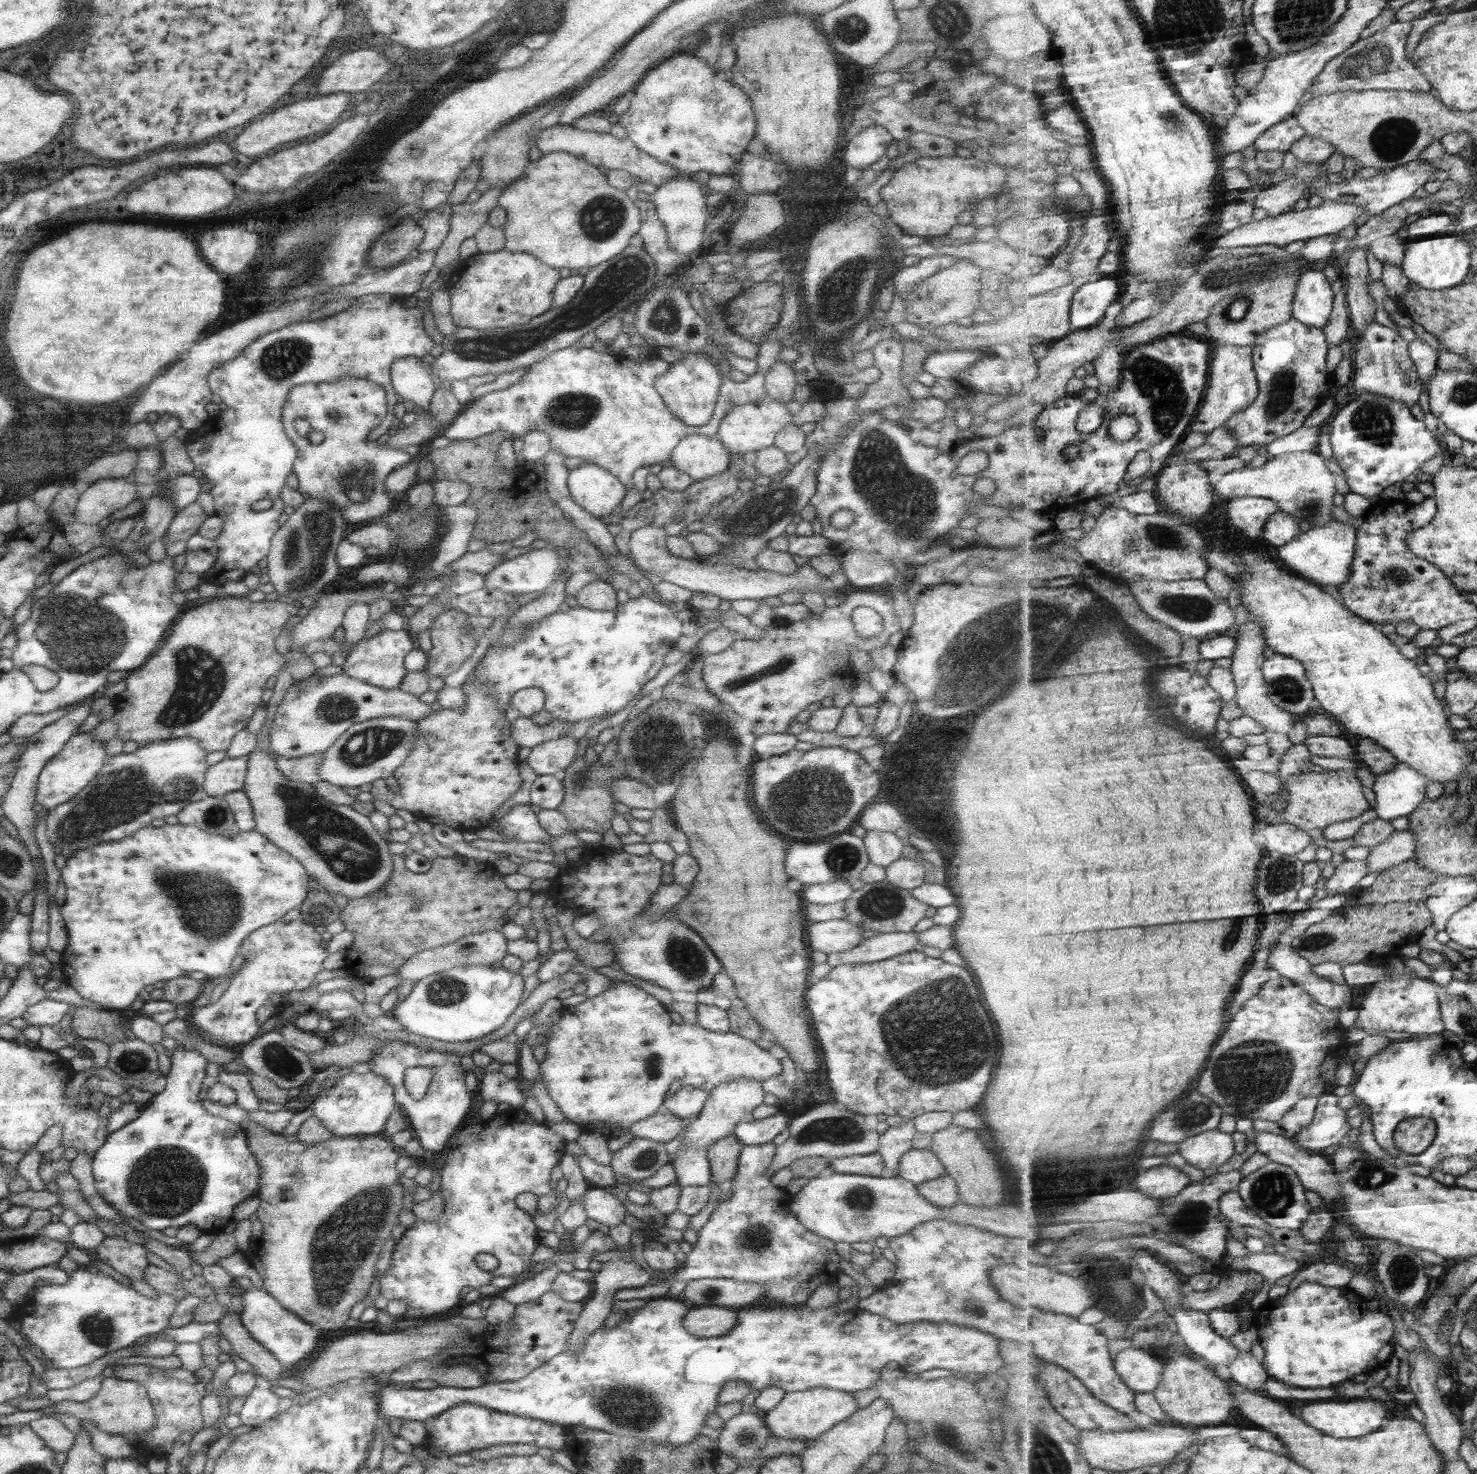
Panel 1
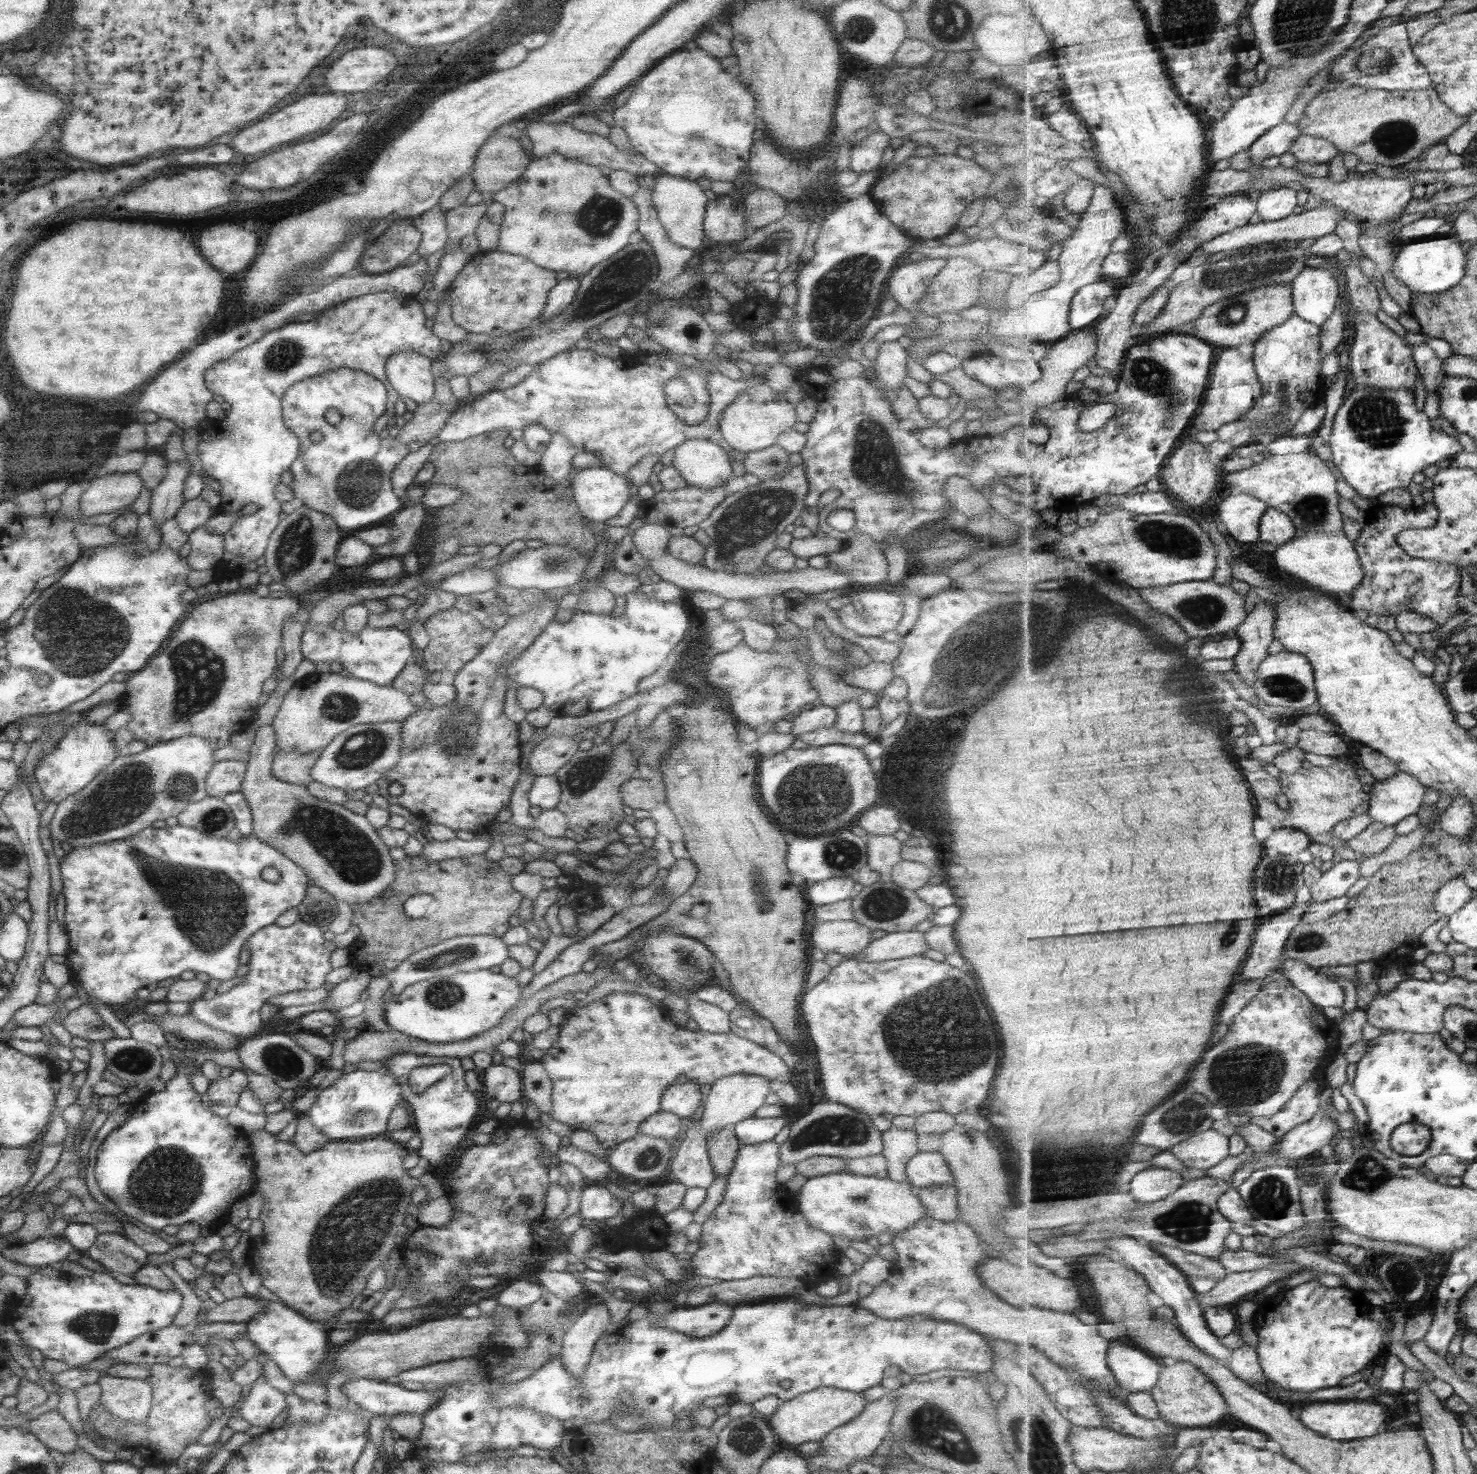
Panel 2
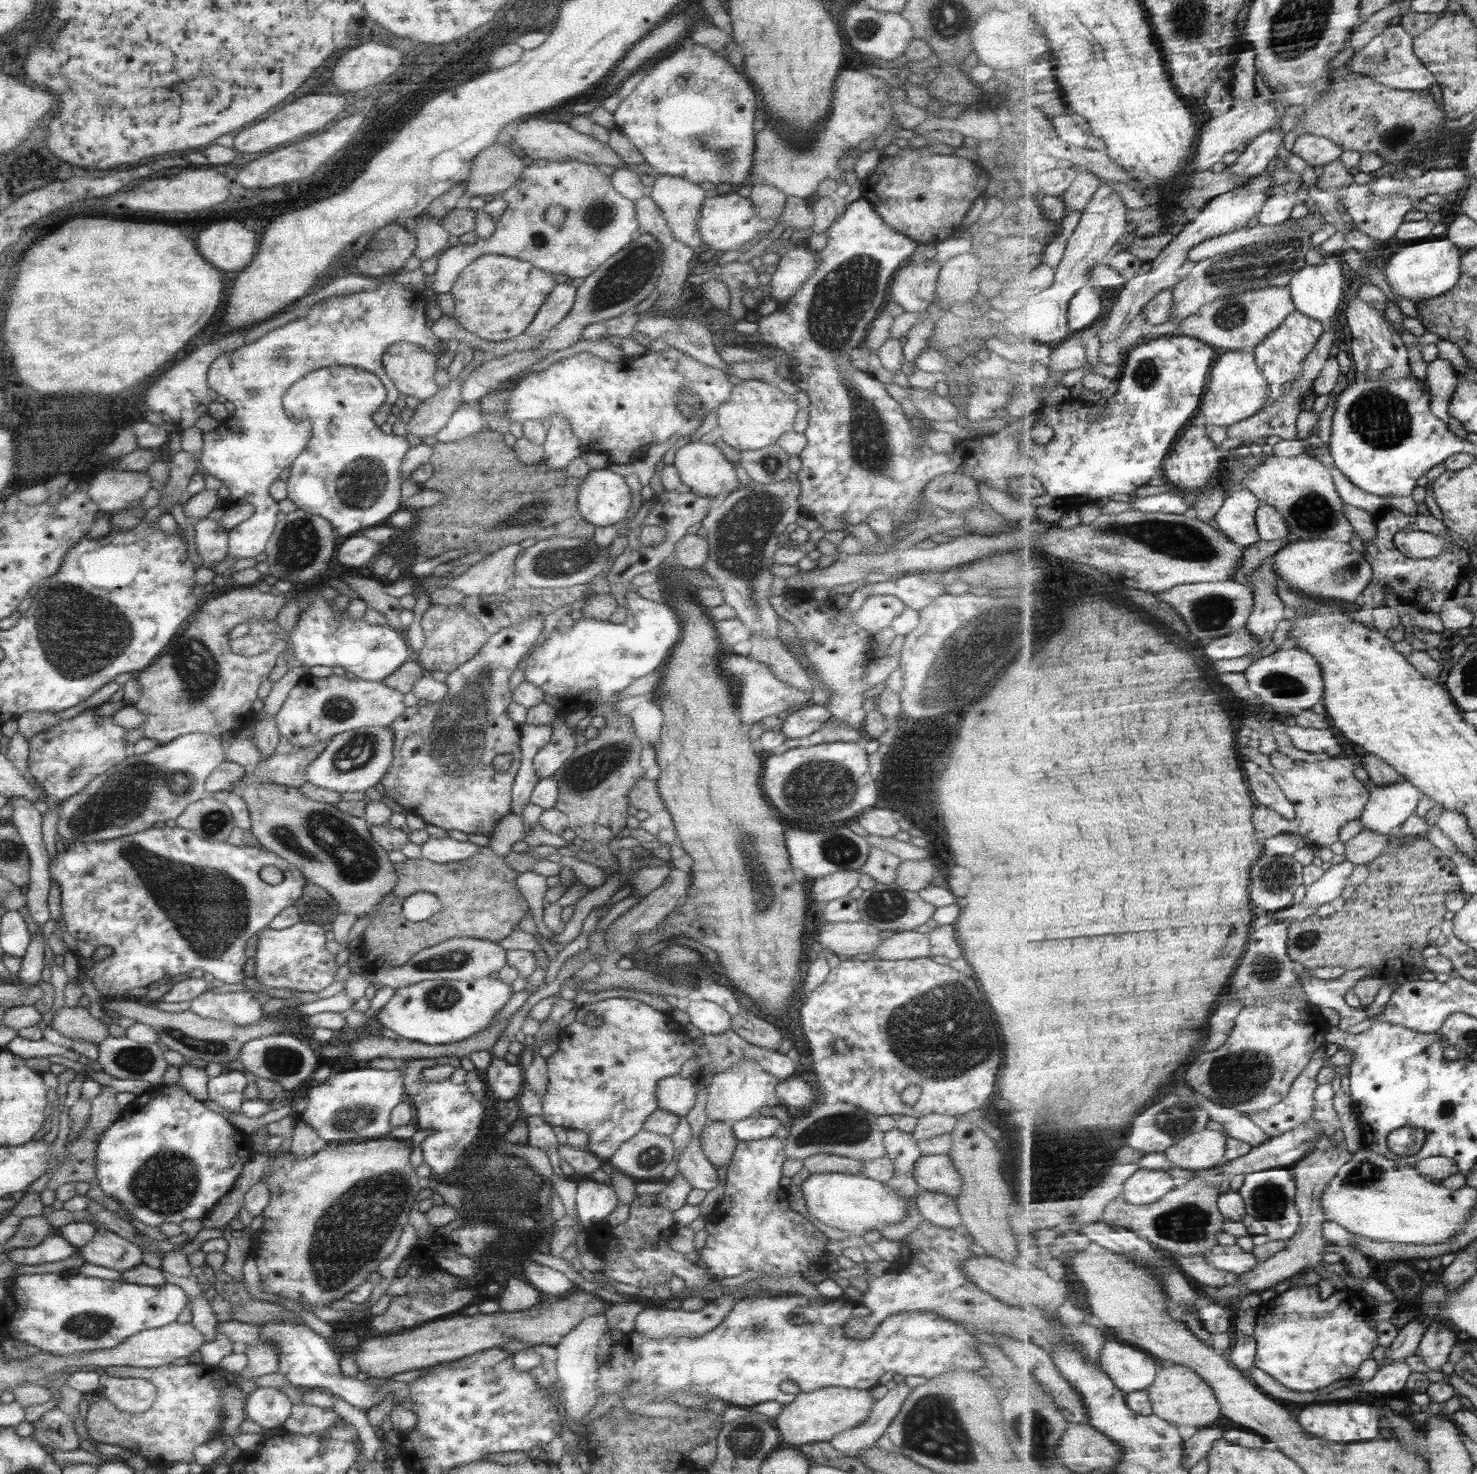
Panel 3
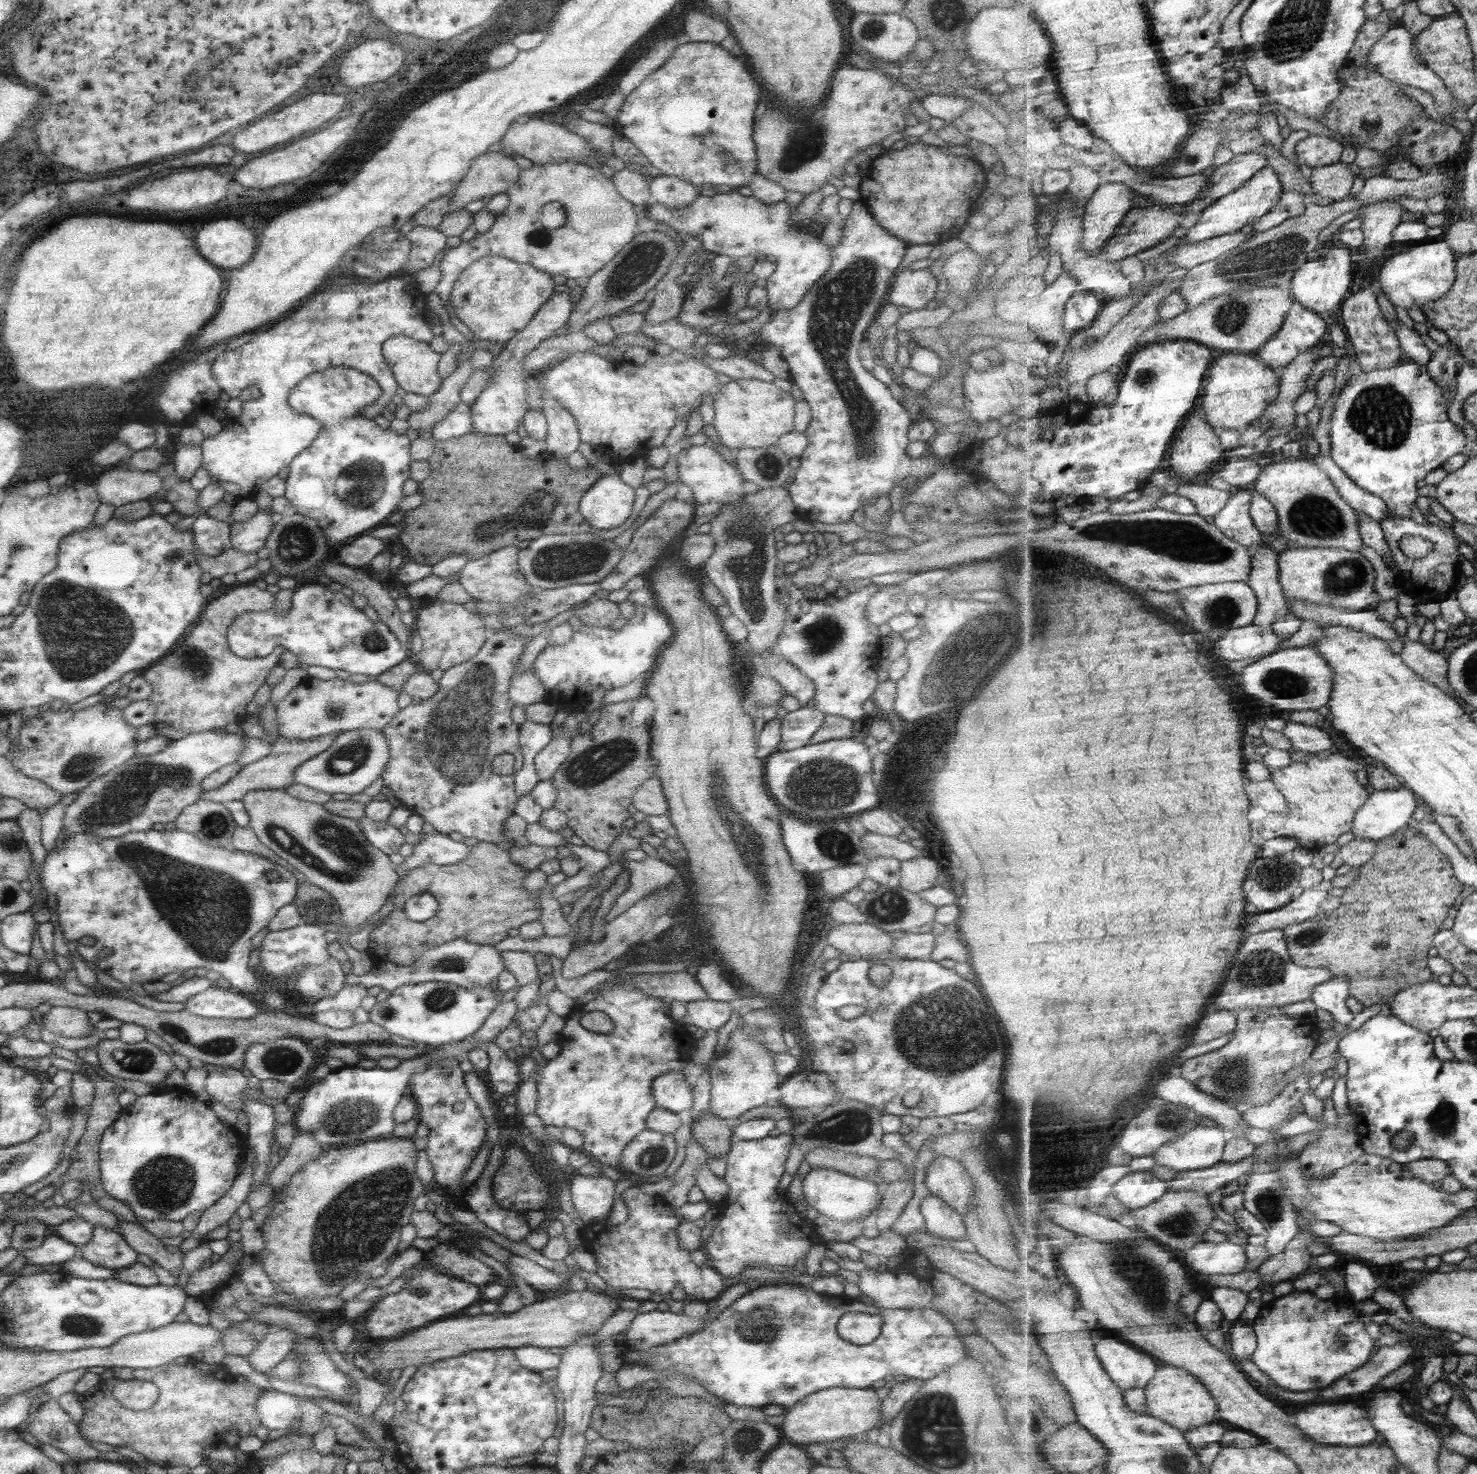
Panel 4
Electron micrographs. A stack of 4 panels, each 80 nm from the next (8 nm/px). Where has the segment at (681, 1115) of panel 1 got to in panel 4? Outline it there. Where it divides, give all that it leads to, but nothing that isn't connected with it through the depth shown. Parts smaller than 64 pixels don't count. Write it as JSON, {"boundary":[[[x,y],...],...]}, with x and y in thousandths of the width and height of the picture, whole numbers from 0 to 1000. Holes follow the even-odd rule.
{"boundary":[[[460,727],[450,727],[441,735],[443,750],[458,756],[469,752],[469,741]]]}

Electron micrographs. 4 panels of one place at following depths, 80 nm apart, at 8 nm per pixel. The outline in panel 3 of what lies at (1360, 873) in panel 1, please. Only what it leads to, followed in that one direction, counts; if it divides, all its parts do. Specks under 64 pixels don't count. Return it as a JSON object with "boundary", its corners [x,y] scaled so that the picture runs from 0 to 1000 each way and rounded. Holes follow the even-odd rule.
{"boundary":[[[911,582],[910,584],[903,586],[890,600],[885,602],[885,606],[882,611],[873,616],[858,619],[856,623],[851,621],[848,628],[848,632],[852,631],[861,625],[883,625],[888,621],[891,620],[894,615],[901,613],[907,609],[911,601],[914,600],[915,594],[917,592],[918,586]]]}

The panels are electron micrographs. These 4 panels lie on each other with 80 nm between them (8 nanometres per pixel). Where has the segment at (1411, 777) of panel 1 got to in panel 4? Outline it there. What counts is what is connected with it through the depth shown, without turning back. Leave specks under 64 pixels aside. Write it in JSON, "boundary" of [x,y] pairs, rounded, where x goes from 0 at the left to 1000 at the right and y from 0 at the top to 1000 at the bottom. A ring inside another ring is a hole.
{"boundary":[[[955,534],[932,536],[917,553],[915,564],[919,568],[934,571],[953,561],[959,550],[959,537]]]}

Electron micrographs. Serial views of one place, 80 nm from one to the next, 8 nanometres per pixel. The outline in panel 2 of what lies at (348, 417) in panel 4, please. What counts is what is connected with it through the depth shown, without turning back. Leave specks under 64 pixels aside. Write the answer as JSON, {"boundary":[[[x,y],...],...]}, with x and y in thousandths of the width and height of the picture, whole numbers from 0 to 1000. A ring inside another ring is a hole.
{"boundary":[[[230,250],[230,251],[225,251],[225,252],[221,252],[221,254],[217,254],[217,255],[212,255],[212,256],[208,256],[208,258],[203,258],[200,259],[193,265],[192,269],[190,271],[190,280],[191,282],[191,286],[193,287],[193,289],[201,296],[202,299],[202,307],[200,310],[200,312],[197,314],[197,316],[195,318],[197,320],[198,326],[195,330],[197,332],[198,336],[200,338],[200,342],[205,342],[205,343],[209,345],[214,346],[215,347],[218,347],[219,349],[222,349],[225,354],[230,358],[230,360],[233,363],[238,363],[244,358],[248,358],[248,357],[252,357],[255,355],[258,351],[263,351],[264,349],[267,349],[268,347],[272,345],[273,340],[267,336],[267,332],[264,329],[264,322],[266,318],[268,317],[268,315],[277,307],[276,302],[273,302],[269,299],[267,299],[265,297],[257,298],[256,294],[253,292],[253,288],[256,284],[261,279],[262,277],[262,265],[260,263],[260,261],[258,261],[257,258],[254,258],[254,256],[250,255],[247,252],[240,252],[238,250]],[[225,277],[228,278],[230,281],[230,285],[229,288],[224,288],[220,286],[219,281],[221,278]],[[211,293],[216,293],[217,294],[217,298],[215,301],[212,301],[209,299],[209,294]]]}

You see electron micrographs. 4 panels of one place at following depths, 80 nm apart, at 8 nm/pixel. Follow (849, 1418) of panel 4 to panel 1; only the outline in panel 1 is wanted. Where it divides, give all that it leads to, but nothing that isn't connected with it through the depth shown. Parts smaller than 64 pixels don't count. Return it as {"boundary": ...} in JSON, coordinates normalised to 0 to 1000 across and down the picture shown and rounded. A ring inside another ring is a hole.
{"boundary":[[[548,942],[542,944],[531,944],[529,950],[522,957],[515,959],[517,967],[522,974],[531,977],[550,977],[565,966],[572,963],[580,953],[576,945],[561,942]]]}

